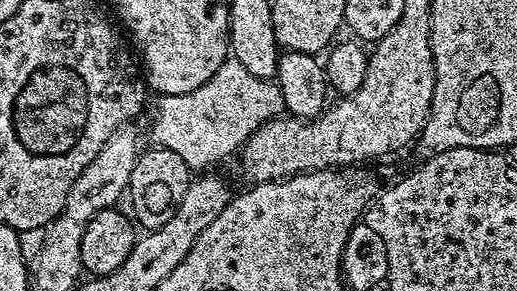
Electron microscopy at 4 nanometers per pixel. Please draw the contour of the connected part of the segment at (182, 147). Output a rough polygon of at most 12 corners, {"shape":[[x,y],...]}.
{"shape":[[227,59],[157,98],[150,137],[191,171],[237,154],[286,108],[277,80]]}

